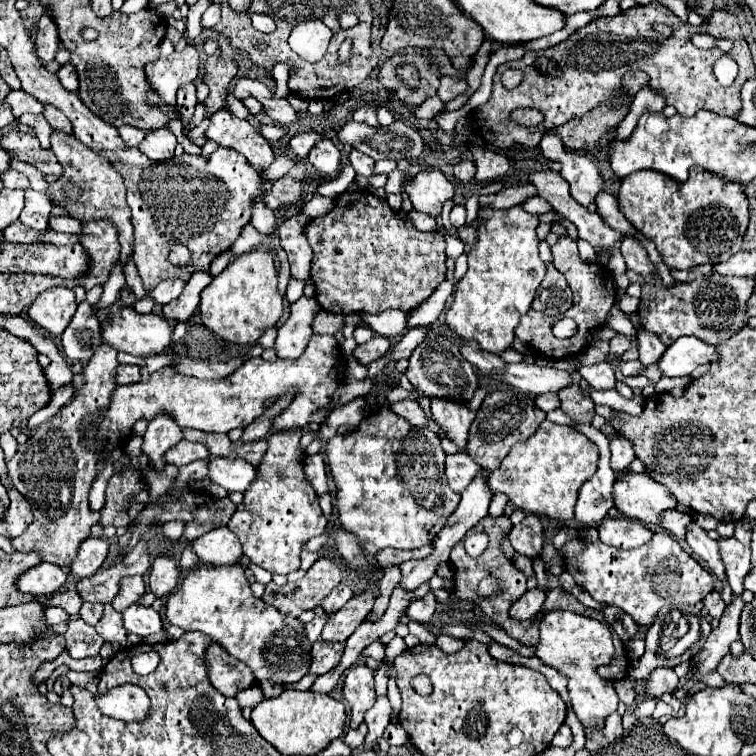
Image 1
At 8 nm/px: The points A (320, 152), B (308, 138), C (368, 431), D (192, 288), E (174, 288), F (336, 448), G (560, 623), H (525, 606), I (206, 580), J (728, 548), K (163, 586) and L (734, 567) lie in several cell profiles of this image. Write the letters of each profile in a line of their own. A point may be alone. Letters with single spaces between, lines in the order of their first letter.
A
B
C F
D
E
G
H
I
J L
K

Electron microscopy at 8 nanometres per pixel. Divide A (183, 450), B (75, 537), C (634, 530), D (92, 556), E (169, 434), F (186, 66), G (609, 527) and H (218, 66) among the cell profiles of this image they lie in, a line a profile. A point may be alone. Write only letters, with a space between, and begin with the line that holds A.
A
B
C G
D
E
F
H

